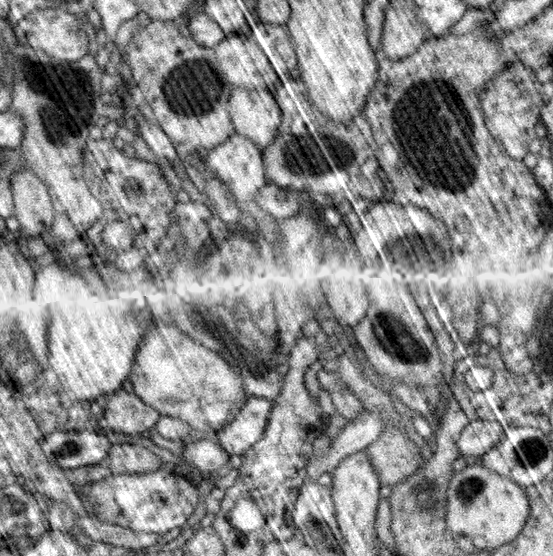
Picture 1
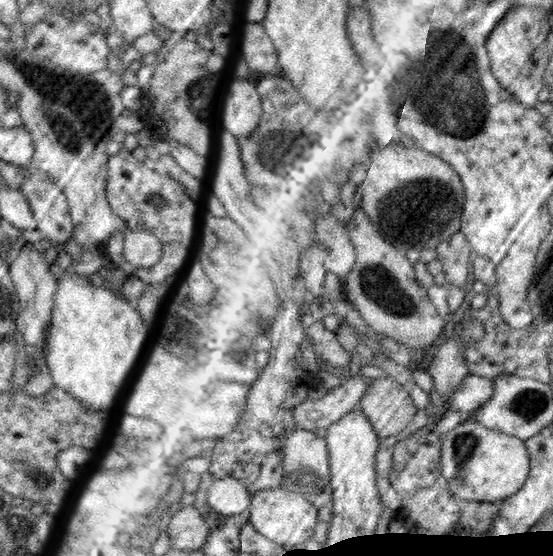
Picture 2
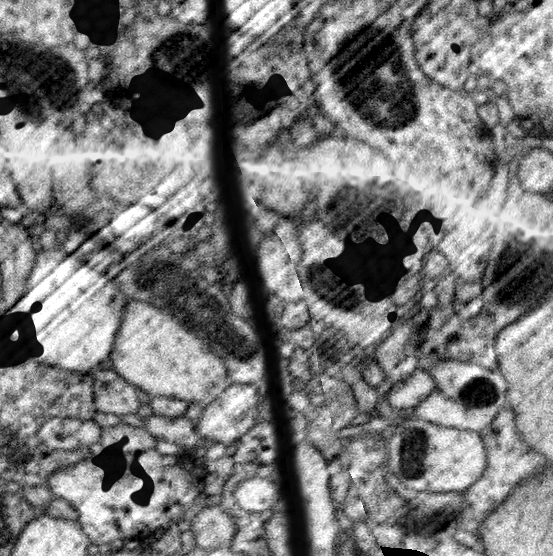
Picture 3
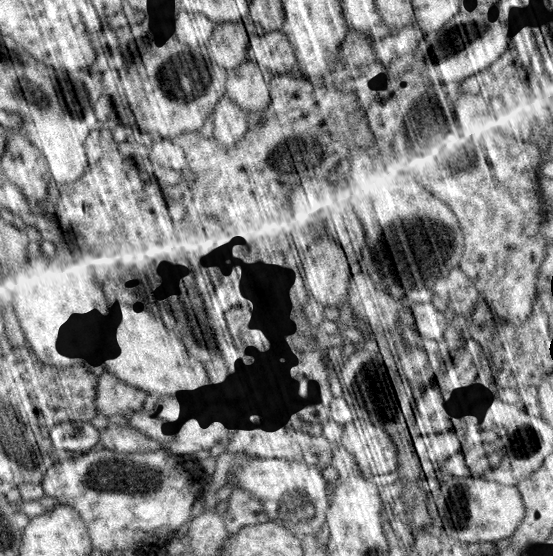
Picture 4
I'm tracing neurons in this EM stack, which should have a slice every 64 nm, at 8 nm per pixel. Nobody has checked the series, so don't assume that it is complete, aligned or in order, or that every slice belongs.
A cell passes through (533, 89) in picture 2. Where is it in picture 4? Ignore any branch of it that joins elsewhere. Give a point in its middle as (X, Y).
(507, 80)

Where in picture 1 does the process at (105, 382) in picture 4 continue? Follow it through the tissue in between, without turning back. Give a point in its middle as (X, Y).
(123, 413)

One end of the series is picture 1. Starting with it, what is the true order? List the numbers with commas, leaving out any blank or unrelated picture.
1, 2, 3, 4

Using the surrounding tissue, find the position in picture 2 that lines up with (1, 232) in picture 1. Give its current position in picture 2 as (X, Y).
(21, 246)

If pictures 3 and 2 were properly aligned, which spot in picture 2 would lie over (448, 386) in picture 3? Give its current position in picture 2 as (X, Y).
(498, 394)

